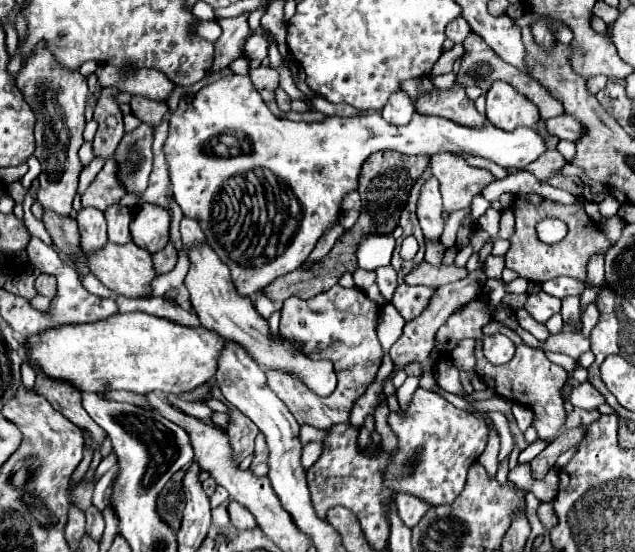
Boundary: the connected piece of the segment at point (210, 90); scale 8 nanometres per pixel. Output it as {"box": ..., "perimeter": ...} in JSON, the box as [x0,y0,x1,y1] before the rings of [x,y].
{"box":[165,75,547,297],"perimeter":[[[245,75],[221,77],[221,79],[205,85],[199,93],[195,93],[195,97],[193,97],[191,103],[181,101],[179,107],[177,107],[177,111],[171,113],[169,137],[165,141],[165,155],[167,155],[167,163],[169,163],[169,179],[171,179],[173,197],[175,197],[177,205],[183,209],[183,213],[187,217],[193,217],[193,219],[199,221],[199,225],[201,225],[201,229],[205,233],[207,245],[231,269],[233,285],[235,285],[237,293],[241,293],[243,297],[251,297],[257,291],[265,289],[273,279],[277,279],[277,277],[281,277],[285,273],[291,273],[293,269],[297,269],[309,257],[309,253],[313,251],[315,243],[325,233],[325,229],[329,229],[329,225],[339,219],[339,215],[341,215],[341,207],[339,205],[341,205],[345,193],[357,189],[357,177],[359,177],[361,165],[365,163],[365,159],[371,153],[381,151],[381,149],[399,151],[399,153],[405,153],[405,155],[435,155],[435,153],[445,153],[445,151],[449,151],[449,153],[463,151],[463,153],[469,153],[469,155],[479,155],[479,157],[491,159],[491,161],[499,163],[501,167],[527,167],[531,161],[535,161],[547,149],[547,145],[545,145],[543,135],[535,127],[517,127],[515,131],[509,131],[507,133],[507,131],[501,131],[501,129],[493,127],[491,123],[487,123],[483,129],[467,129],[467,127],[457,125],[457,123],[453,123],[449,119],[443,119],[443,117],[427,117],[427,115],[421,115],[421,113],[415,113],[413,119],[411,119],[411,123],[409,125],[401,125],[401,127],[389,125],[379,113],[371,113],[371,115],[365,115],[365,117],[327,117],[321,123],[295,123],[295,121],[281,119],[281,117],[273,115],[271,109],[261,99],[261,95],[257,93],[257,89],[253,87],[251,79],[245,77]]]}

